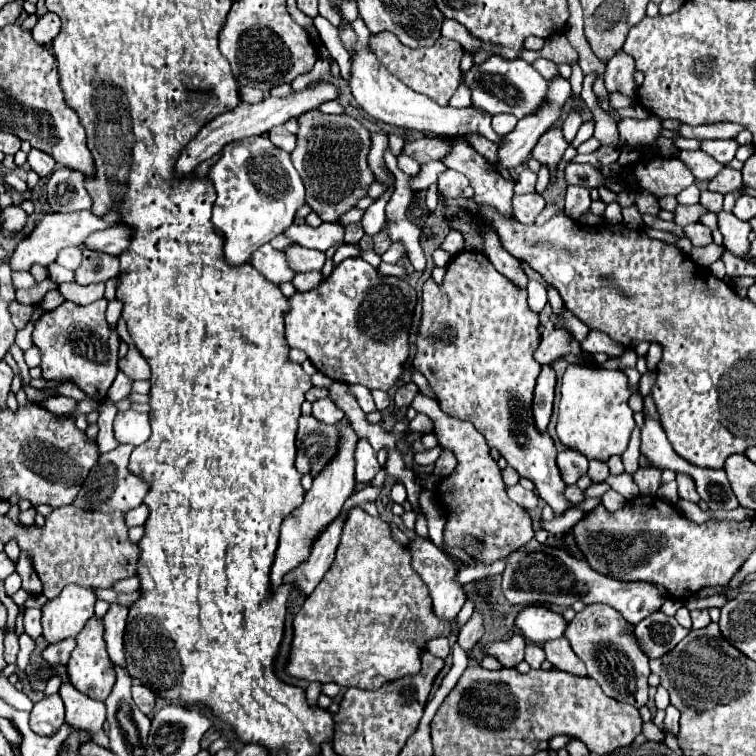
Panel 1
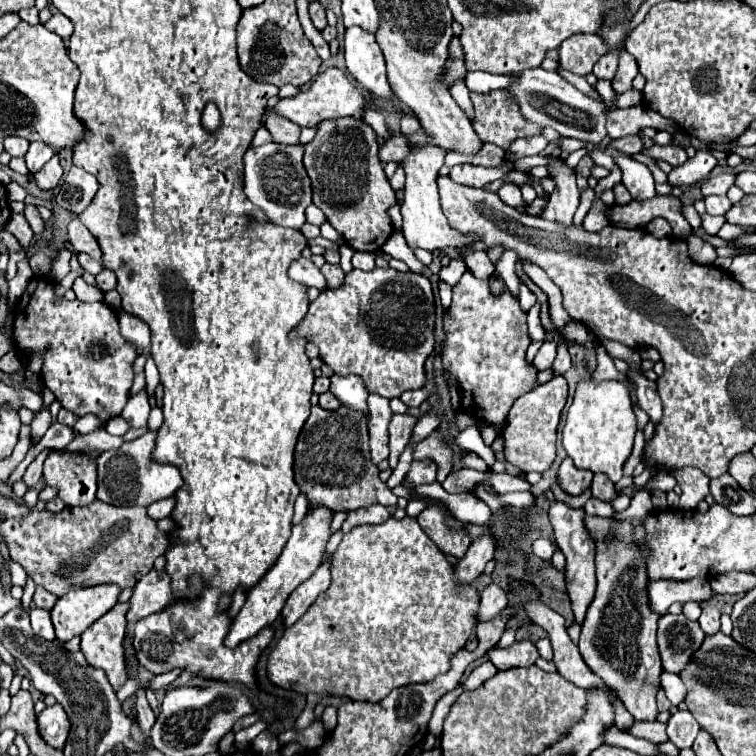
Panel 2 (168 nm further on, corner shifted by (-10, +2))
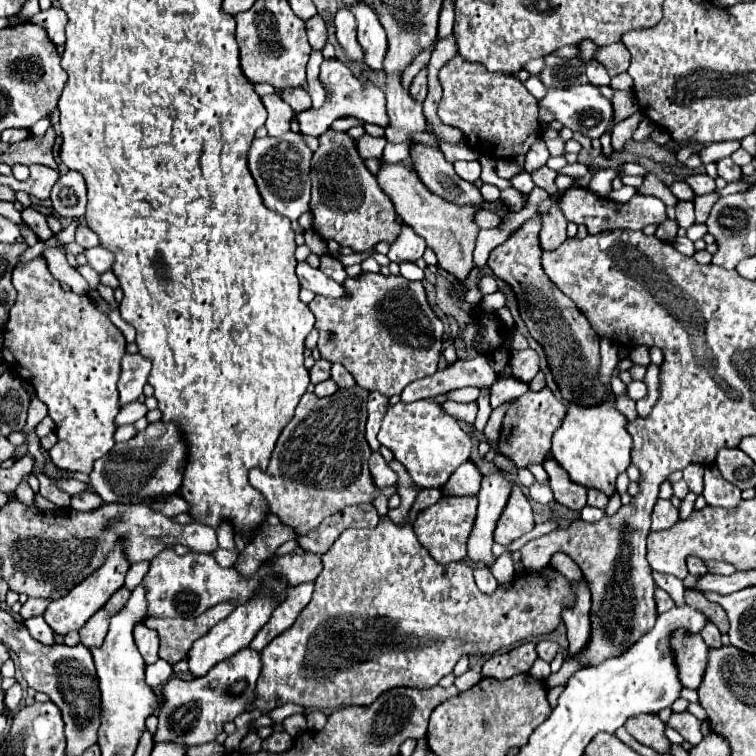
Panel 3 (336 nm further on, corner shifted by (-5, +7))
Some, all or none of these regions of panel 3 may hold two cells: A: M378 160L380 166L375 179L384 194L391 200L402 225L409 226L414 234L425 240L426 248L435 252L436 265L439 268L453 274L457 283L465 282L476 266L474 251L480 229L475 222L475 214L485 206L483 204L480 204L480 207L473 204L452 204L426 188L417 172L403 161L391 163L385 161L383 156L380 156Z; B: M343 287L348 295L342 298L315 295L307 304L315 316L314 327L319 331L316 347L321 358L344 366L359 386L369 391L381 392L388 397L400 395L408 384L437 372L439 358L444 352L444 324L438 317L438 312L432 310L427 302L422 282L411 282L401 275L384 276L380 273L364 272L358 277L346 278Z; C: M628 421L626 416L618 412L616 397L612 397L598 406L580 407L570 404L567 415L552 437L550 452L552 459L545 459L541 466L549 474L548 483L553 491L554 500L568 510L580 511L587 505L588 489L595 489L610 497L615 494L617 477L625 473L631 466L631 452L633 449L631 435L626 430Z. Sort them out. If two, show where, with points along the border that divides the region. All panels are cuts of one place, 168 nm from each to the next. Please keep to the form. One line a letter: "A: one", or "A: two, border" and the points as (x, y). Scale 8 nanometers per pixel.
A: one
B: one
C: two, border (552, 459), (558, 463), (573, 482), (587, 489)

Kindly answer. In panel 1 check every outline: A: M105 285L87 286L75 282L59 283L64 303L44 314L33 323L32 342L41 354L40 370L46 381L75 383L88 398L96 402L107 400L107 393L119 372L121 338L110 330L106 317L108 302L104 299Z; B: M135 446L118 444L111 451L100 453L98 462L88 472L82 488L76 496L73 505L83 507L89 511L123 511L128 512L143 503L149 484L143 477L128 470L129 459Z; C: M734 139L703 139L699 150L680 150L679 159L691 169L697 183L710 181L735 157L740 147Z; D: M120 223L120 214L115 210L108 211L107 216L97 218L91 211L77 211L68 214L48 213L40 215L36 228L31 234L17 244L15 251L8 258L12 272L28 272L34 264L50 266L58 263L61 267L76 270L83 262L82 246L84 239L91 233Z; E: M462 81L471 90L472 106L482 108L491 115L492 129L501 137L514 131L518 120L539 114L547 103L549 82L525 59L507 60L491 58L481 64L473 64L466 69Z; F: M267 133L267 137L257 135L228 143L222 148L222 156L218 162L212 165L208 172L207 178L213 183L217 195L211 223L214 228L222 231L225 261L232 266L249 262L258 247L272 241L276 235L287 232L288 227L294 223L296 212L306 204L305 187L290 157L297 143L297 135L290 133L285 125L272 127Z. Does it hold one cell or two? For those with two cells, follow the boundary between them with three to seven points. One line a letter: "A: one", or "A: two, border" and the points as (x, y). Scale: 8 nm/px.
A: two, border (103, 298), (97, 298), (83, 305), (66, 300)
B: one
C: two, border (699, 150), (703, 150), (718, 162), (725, 164)
D: two, border (80, 246), (71, 245), (65, 247), (57, 255), (56, 261)
E: two, border (491, 116), (498, 112), (508, 112), (518, 119)
F: two, border (267, 136), (271, 142), (289, 153)

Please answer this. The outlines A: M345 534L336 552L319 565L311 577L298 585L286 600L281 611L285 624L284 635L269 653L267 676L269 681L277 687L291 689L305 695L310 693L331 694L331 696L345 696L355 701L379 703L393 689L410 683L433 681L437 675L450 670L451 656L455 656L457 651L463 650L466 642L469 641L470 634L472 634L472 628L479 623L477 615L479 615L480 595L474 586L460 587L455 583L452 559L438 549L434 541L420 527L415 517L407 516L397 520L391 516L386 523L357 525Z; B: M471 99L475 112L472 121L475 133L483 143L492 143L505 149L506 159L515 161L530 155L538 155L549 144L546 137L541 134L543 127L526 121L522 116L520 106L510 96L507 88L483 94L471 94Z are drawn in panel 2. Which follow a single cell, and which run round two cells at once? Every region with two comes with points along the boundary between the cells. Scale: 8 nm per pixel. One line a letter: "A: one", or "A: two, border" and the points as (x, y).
A: two, border (333, 555), (330, 566), (331, 581), (329, 585), (313, 601), (303, 615), (285, 628)
B: two, border (540, 134), (518, 137), (508, 146), (507, 150)

